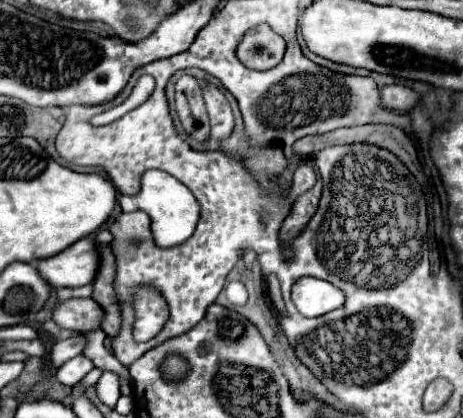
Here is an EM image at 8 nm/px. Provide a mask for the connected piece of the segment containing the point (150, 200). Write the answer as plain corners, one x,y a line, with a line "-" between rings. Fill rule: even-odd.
147,170
141,178
141,190
135,196
119,196
119,206
123,212
143,210
151,218
153,240
161,248
173,248
183,244
195,232
199,222
199,202
191,194
187,186
183,186
177,178
161,170

